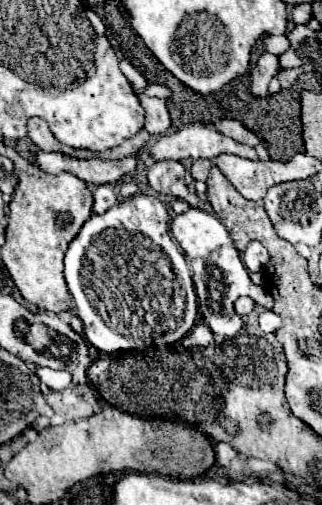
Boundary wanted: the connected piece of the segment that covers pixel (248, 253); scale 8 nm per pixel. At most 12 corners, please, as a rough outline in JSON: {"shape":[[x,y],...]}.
{"shape":[[250,241],[242,253],[248,271],[258,273],[270,261],[260,241]]}

